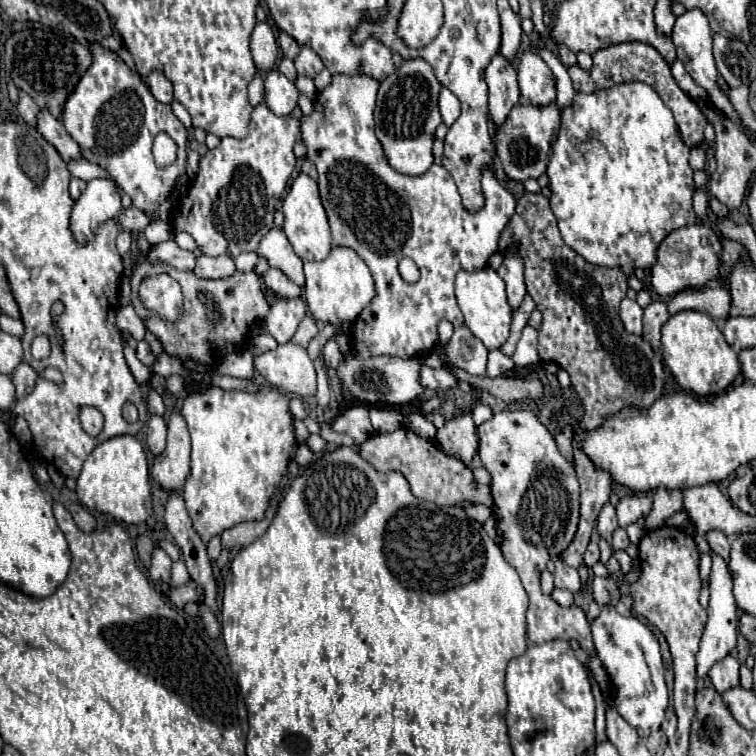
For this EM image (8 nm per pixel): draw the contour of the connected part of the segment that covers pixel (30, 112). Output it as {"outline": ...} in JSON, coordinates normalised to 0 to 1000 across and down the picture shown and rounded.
{"outline":[[[26,120],[26,134],[24,134],[24,149],[26,155],[34,160],[34,165],[40,165],[42,171],[48,171],[50,165],[50,149],[53,149],[53,142],[32,123]]]}

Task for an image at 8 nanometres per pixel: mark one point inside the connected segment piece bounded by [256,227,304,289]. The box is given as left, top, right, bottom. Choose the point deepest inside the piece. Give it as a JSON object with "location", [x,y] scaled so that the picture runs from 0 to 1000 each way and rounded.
{"location":[364,328]}

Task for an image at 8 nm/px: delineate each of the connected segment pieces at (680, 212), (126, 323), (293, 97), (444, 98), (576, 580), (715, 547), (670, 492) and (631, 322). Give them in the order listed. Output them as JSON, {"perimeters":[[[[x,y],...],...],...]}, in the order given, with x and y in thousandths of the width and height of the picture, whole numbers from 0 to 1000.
{"perimeters":[[[[820,110],[820,112],[812,112],[810,118],[791,118],[780,126],[762,123],[757,139],[743,144],[741,176],[738,176],[735,189],[733,189],[733,205],[730,205],[730,210],[725,216],[725,226],[722,226],[722,231],[728,234],[728,253],[730,253],[728,274],[730,274],[730,282],[738,292],[738,303],[741,303],[746,321],[783,351],[815,353],[815,356],[825,358],[828,364],[839,364],[841,356],[860,361],[860,356],[868,348],[868,332],[870,332],[870,324],[876,321],[876,316],[881,316],[881,311],[886,311],[894,303],[902,303],[907,298],[921,295],[921,282],[915,276],[915,258],[918,258],[915,231],[918,231],[918,226],[910,218],[910,208],[913,208],[913,194],[902,187],[889,147],[878,139],[878,134],[870,128],[870,123],[860,112],[854,112],[854,110]]],[[[169,403],[169,406],[161,406],[153,417],[153,430],[159,438],[169,438],[180,451],[190,448],[190,440],[193,440],[193,433],[188,427],[188,422],[180,417],[177,406]]],[[[365,89],[352,99],[352,139],[362,152],[384,152],[384,147],[392,142],[394,134],[394,118],[384,104],[378,104]]],[[[590,115],[582,120],[579,142],[582,142],[582,149],[585,149],[585,160],[587,160],[593,168],[595,168],[595,165],[606,157],[606,152],[608,152],[608,136],[606,136],[606,131],[603,131],[595,120],[590,120]]],[[[735,739],[735,755],[733,755],[733,774],[741,779],[751,779],[757,784],[762,784],[767,779],[767,763],[765,755],[754,747],[749,747],[746,742]]],[[[937,702],[934,713],[939,718],[939,726],[947,734],[952,734],[958,742],[966,739],[966,718],[963,718],[963,713],[960,713],[960,708],[955,702]]],[[[870,644],[865,649],[865,671],[862,671],[860,681],[854,684],[854,700],[852,702],[862,702],[862,700],[876,697],[881,692],[881,687],[889,684],[899,673],[902,673],[902,649]]],[[[831,393],[823,398],[820,422],[831,440],[839,440],[839,443],[849,440],[849,406],[841,398],[836,398]]]]}

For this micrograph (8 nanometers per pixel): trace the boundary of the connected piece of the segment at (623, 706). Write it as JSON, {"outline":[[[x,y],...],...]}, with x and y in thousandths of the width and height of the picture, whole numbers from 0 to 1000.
{"outline":[[[810,800],[796,803],[796,811],[783,821],[783,843],[804,896],[812,909],[810,935],[831,954],[849,978],[873,964],[884,935],[884,911],[878,903],[878,882],[873,872],[870,845],[841,816],[820,813]]]}

